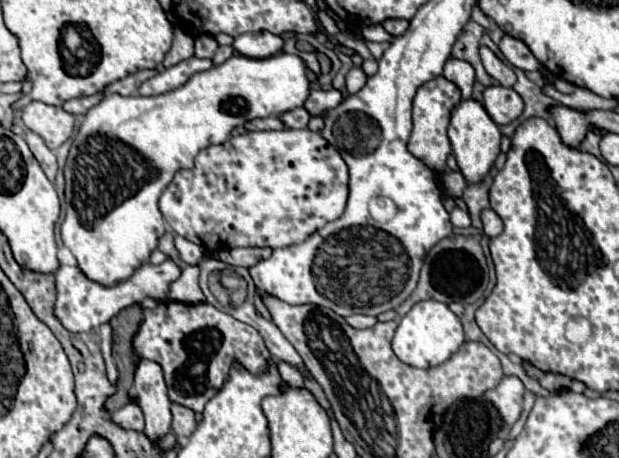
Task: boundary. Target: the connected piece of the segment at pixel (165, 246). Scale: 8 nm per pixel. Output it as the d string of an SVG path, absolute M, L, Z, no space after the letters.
M166 233L162 239L160 239L160 245L158 245L158 249L168 257L168 259L172 259L178 267L184 267L184 263L180 261L180 255L178 255L178 251L176 251L176 247L174 247L174 235L172 233Z

